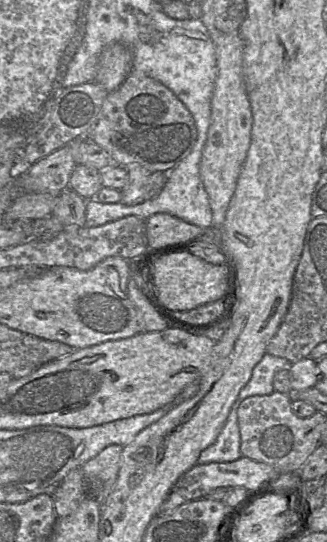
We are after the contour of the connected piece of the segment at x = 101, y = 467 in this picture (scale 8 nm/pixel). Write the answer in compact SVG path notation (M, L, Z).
M120 445L109 446L80 467L86 497L94 499L101 510L117 481L123 448Z

